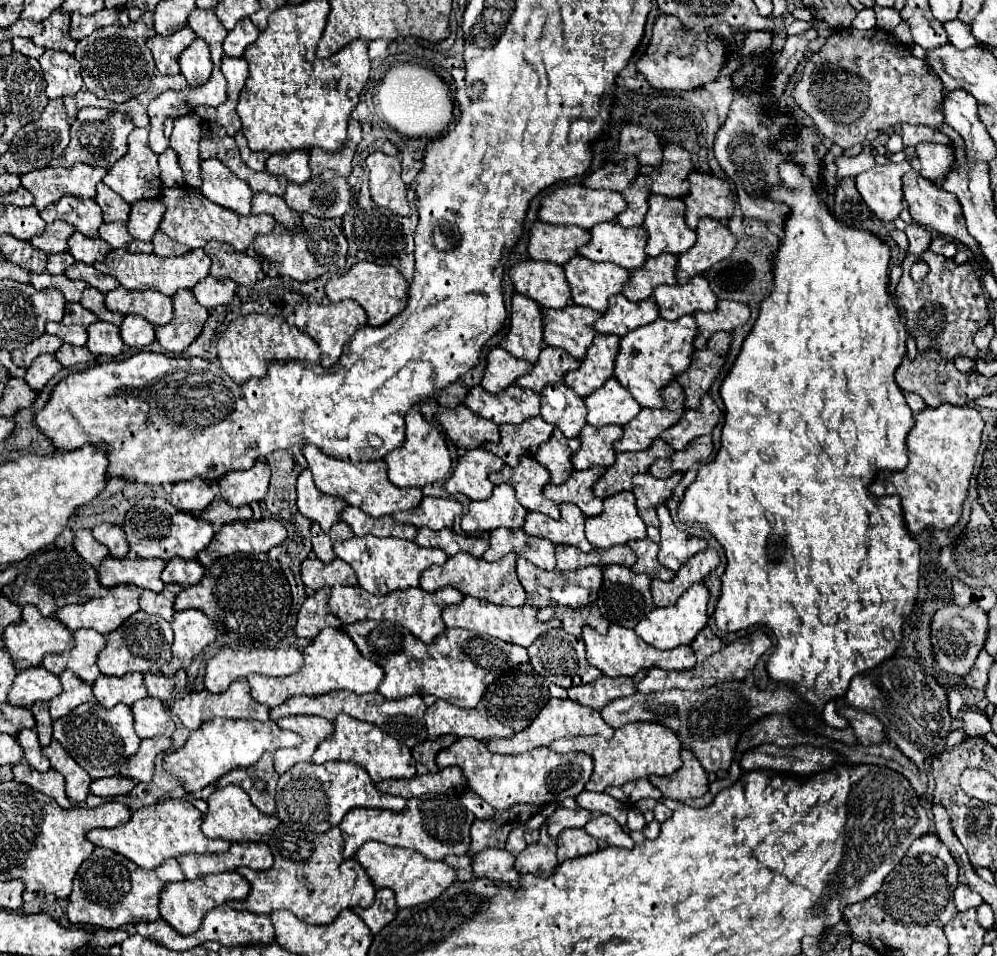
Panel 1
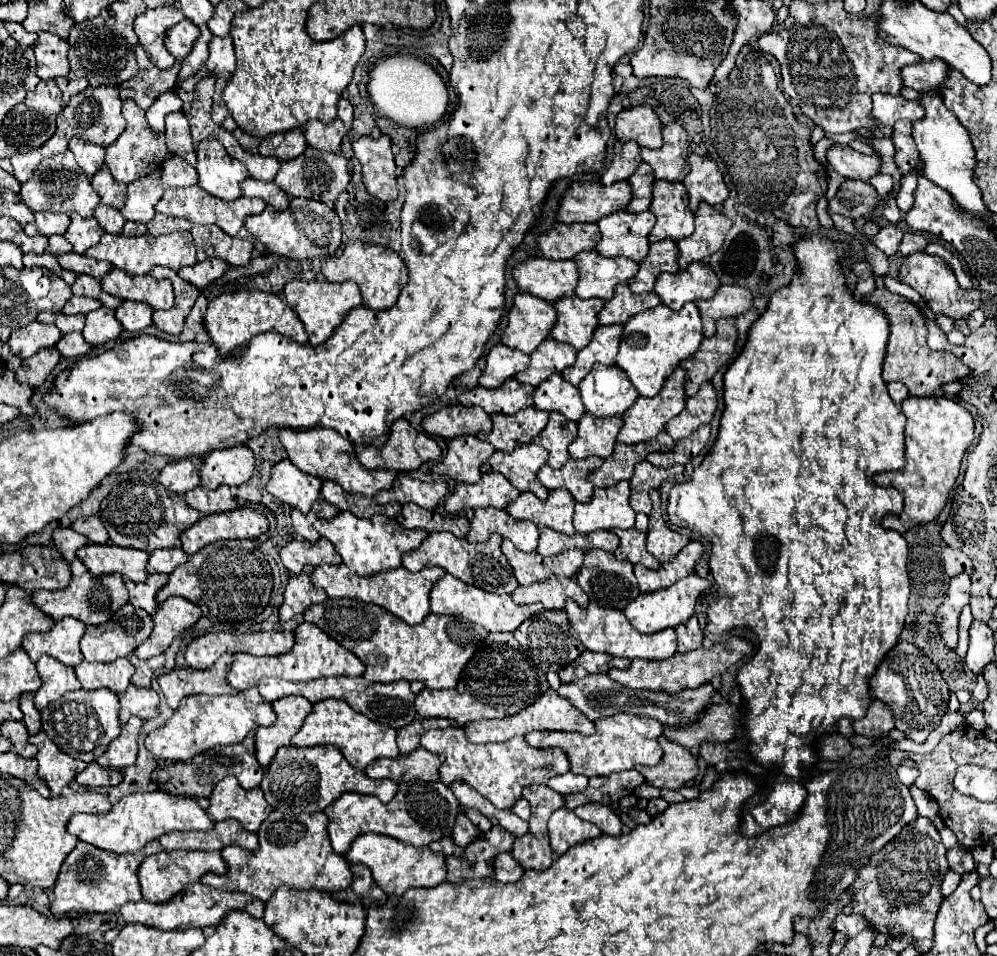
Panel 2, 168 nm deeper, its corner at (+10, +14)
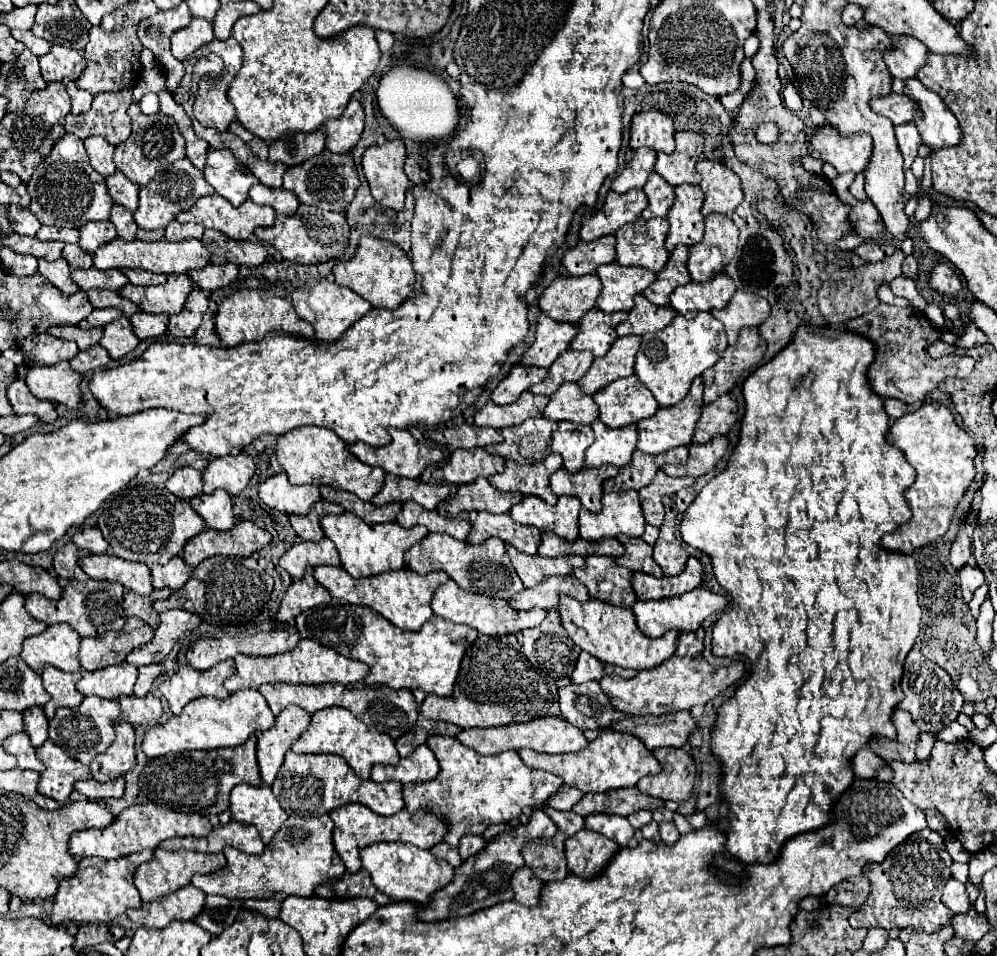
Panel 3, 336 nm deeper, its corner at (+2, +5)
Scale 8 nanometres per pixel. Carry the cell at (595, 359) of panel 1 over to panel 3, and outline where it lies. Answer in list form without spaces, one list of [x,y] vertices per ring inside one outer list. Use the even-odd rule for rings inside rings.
[[[639,335],[617,337],[611,349],[607,351],[607,355],[601,359],[595,359],[589,371],[577,381],[577,385],[585,393],[593,395],[605,385],[609,385],[611,381],[633,375],[633,363],[635,363],[635,353],[639,349],[639,341],[641,341]]]

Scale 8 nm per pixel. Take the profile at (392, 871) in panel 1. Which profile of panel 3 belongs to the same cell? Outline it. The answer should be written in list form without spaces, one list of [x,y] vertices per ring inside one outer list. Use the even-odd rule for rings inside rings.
[[[373,843],[361,851],[361,863],[363,869],[369,871],[377,891],[385,893],[393,901],[427,903],[453,877],[453,867],[447,861],[437,859],[429,851],[419,851],[410,843]]]

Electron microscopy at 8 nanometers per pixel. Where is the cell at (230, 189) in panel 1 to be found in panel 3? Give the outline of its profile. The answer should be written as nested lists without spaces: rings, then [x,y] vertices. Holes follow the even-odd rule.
[[[211,149],[203,173],[205,181],[215,189],[215,193],[227,199],[231,205],[241,205],[247,201],[251,185],[259,183],[255,175],[239,169],[239,163],[229,149]]]

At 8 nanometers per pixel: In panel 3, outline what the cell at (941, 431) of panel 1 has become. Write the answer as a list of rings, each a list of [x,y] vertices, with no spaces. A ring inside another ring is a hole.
[[[927,401],[917,411],[899,417],[889,429],[887,441],[905,453],[907,461],[915,467],[917,477],[905,491],[905,501],[913,513],[911,521],[885,535],[881,545],[897,553],[913,553],[917,547],[945,535],[949,529],[951,515],[975,477],[975,457],[979,449],[973,435],[955,423],[953,413],[935,401]]]

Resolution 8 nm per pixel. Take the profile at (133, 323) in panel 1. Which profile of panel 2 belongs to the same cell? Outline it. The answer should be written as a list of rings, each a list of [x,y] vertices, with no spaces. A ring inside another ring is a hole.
[[[123,302],[117,310],[117,320],[123,324],[125,330],[129,332],[137,332],[137,330],[145,330],[147,326],[151,326],[151,316],[153,316],[153,308],[145,302]]]

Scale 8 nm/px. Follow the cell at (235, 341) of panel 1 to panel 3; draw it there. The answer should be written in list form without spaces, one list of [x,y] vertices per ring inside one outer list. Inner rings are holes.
[[[237,291],[229,295],[215,315],[215,331],[225,347],[237,347],[239,343],[261,341],[269,331],[281,331],[305,339],[315,339],[315,333],[309,323],[301,321],[293,309],[293,305],[283,297],[263,297],[259,291]]]

